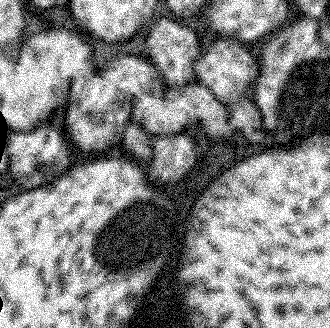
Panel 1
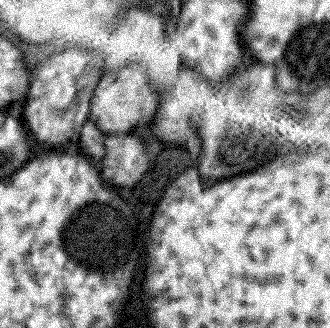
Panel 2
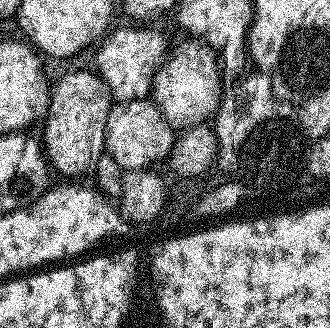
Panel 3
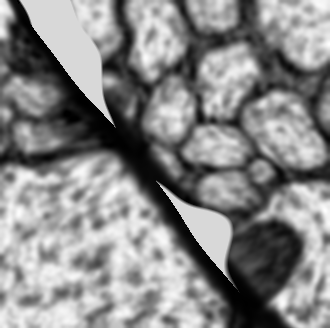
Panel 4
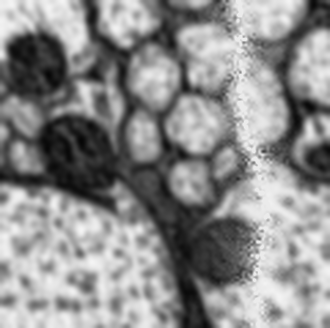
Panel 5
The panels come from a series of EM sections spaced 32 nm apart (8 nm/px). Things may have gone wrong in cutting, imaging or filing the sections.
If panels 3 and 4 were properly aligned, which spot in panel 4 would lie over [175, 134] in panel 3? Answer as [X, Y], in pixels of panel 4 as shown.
[178, 149]

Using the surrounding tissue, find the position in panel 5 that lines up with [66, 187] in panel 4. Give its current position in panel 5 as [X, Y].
[49, 213]

